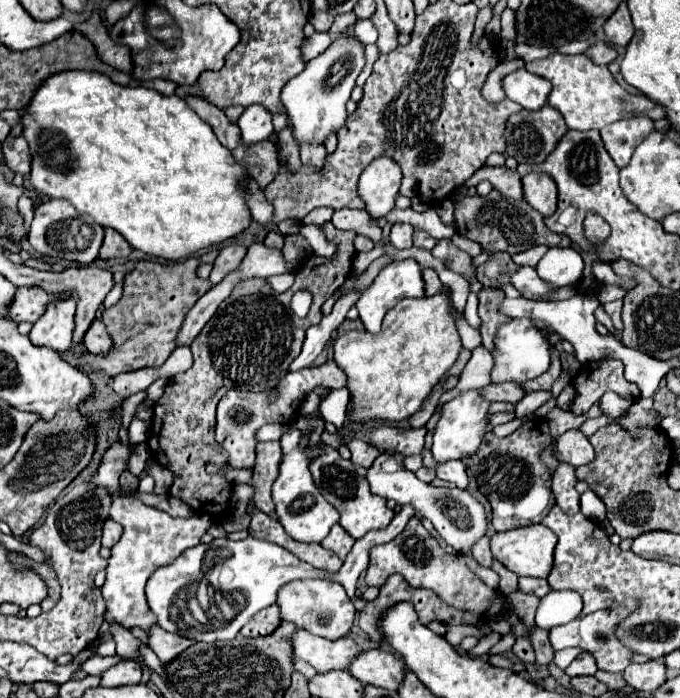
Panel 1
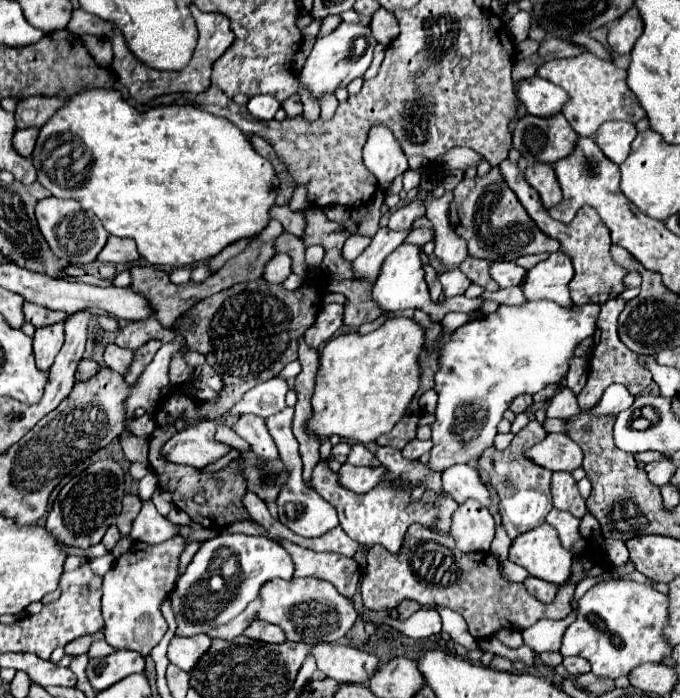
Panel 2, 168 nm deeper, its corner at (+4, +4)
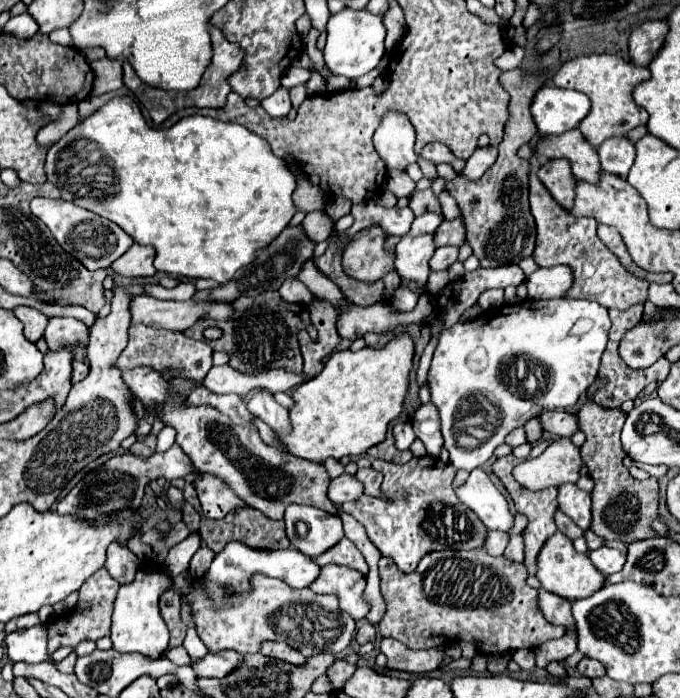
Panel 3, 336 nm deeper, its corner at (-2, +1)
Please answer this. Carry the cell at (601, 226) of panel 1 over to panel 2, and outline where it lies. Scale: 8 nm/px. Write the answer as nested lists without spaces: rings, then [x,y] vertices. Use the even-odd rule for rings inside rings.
[[[503,160],[499,164],[501,168],[501,174],[505,176],[505,182],[509,184],[509,188],[513,188],[513,192],[517,194],[519,202],[525,206],[527,214],[535,220],[535,224],[541,228],[541,232],[545,232],[549,238],[555,238],[559,242],[559,250],[571,258],[573,262],[573,268],[575,268],[575,276],[569,284],[571,288],[571,300],[573,304],[589,304],[589,302],[595,302],[595,304],[603,304],[611,298],[617,298],[623,290],[625,290],[625,284],[623,284],[623,278],[629,274],[625,268],[621,268],[619,264],[615,264],[611,260],[611,254],[609,254],[609,248],[611,248],[611,238],[609,238],[609,230],[605,228],[603,220],[599,218],[599,214],[595,212],[595,208],[591,206],[583,206],[577,216],[573,218],[573,222],[569,224],[563,224],[563,222],[557,222],[553,220],[545,206],[541,204],[539,200],[539,194],[535,188],[531,188],[523,176],[523,172],[519,170],[517,162],[511,162],[511,160]]]

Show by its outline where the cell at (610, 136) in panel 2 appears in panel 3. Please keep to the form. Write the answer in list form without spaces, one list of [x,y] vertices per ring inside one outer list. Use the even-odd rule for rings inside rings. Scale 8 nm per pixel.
[[[617,135],[603,141],[603,145],[597,149],[597,155],[601,159],[601,167],[607,173],[627,177],[635,159],[635,147],[633,141],[629,141],[625,135]]]

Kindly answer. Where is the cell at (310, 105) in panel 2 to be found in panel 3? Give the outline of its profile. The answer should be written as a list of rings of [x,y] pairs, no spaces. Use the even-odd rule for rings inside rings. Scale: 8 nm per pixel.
[[[309,71],[311,73],[311,77],[309,77],[309,81],[307,81],[307,91],[309,91],[309,95],[317,95],[317,93],[325,93],[327,91],[327,87],[325,87],[325,79],[317,73],[317,71]]]

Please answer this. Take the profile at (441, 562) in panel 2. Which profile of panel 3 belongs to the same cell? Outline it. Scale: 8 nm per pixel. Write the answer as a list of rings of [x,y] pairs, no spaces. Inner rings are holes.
[[[483,549],[471,551],[433,551],[423,555],[417,569],[413,573],[403,573],[395,567],[393,559],[381,557],[379,561],[379,577],[381,577],[381,595],[385,599],[387,611],[379,621],[379,633],[383,637],[393,637],[407,645],[409,649],[429,649],[441,643],[453,641],[469,641],[477,647],[477,651],[495,655],[507,653],[515,649],[535,649],[549,639],[559,639],[565,633],[565,627],[547,623],[545,615],[537,605],[537,589],[525,583],[527,569],[521,563],[513,563],[507,557],[491,557]]]

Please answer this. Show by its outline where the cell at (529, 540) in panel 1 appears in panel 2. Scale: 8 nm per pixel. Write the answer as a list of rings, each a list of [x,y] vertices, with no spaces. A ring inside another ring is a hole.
[[[547,522],[541,524],[539,528],[533,528],[521,536],[517,536],[517,540],[513,540],[513,544],[509,548],[509,560],[523,566],[531,576],[557,584],[557,586],[565,584],[571,578],[571,552],[561,546],[557,532]]]

